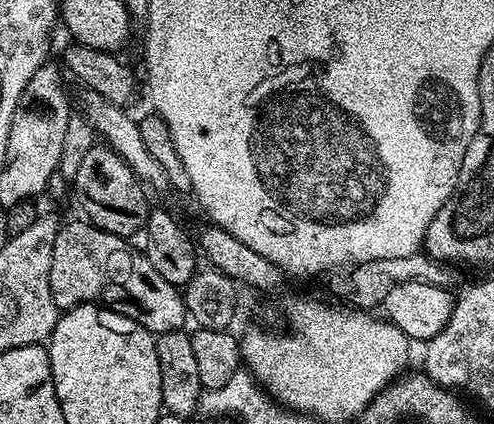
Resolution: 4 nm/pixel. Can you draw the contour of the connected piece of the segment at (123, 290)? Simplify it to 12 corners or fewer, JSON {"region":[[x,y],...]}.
{"region":[[61,224],[57,310],[99,303],[154,335],[183,330],[183,292],[139,248]]}

